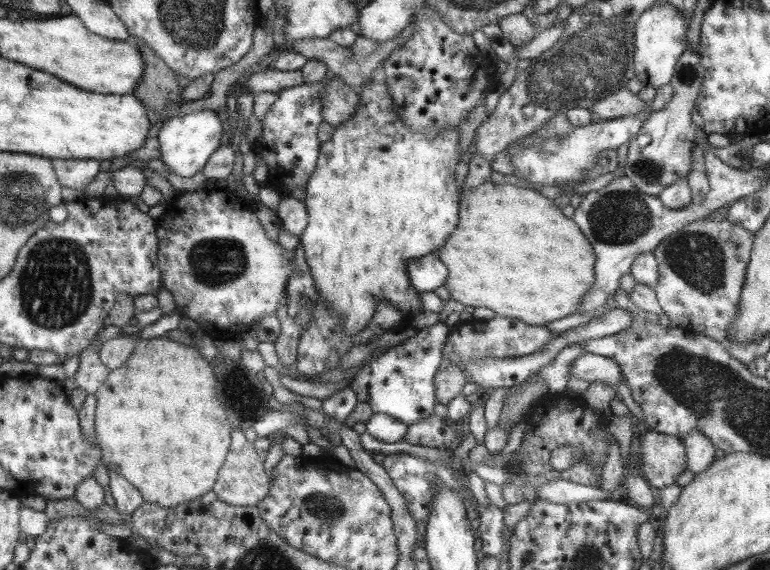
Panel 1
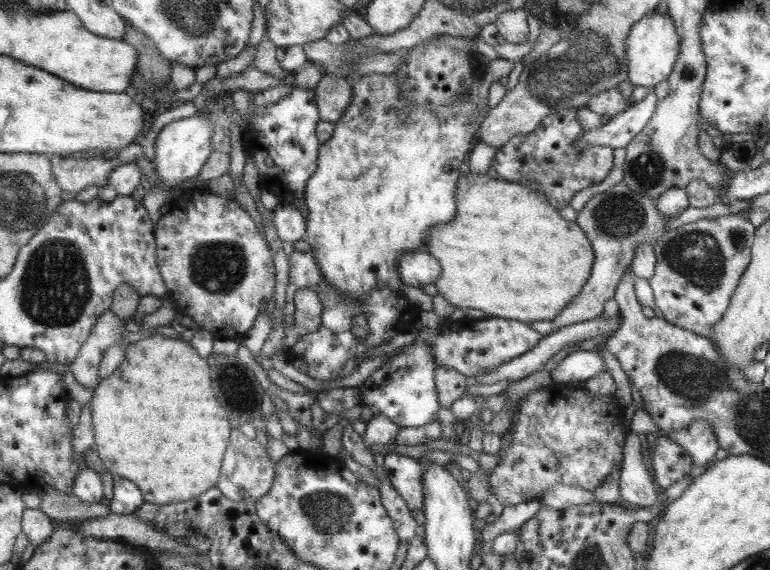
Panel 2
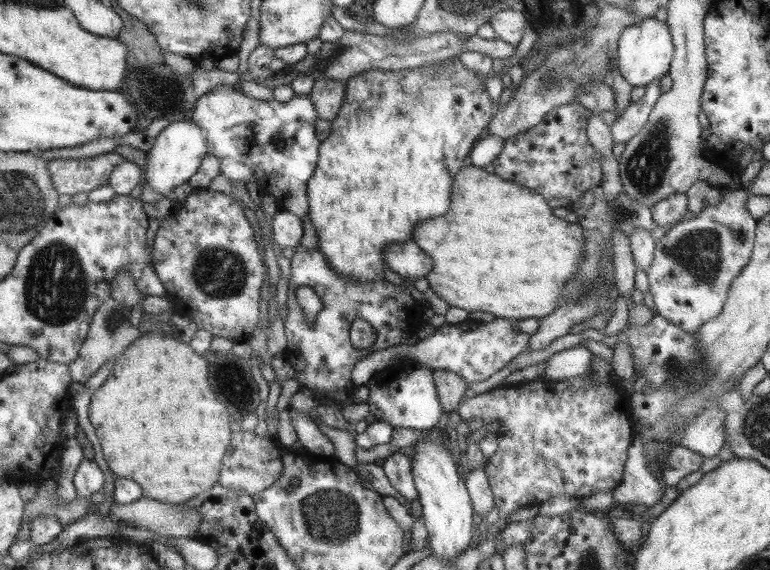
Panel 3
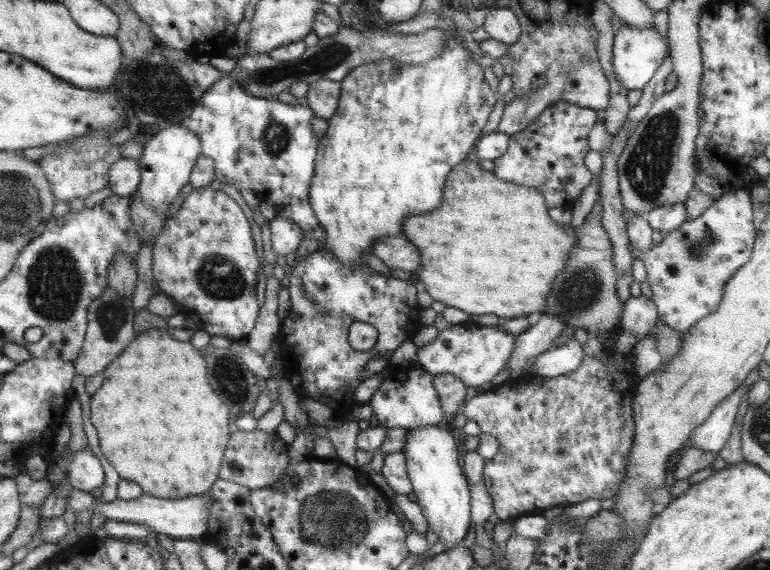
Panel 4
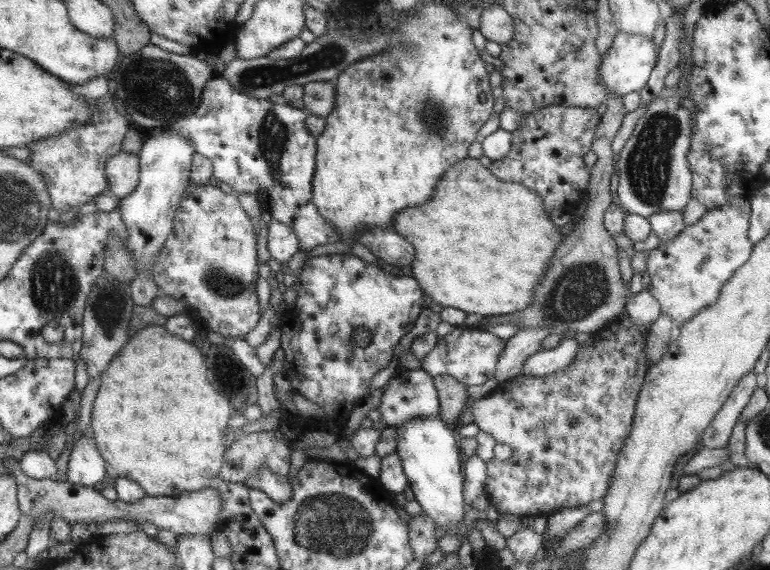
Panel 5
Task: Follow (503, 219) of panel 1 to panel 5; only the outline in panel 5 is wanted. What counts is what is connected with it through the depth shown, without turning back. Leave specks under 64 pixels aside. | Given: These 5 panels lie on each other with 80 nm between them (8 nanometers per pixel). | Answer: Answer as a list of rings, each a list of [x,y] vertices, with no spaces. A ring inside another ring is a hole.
[[[471,158],[453,164],[439,178],[441,180],[437,182],[437,188],[427,204],[403,208],[392,218],[392,229],[413,244],[415,254],[410,262],[411,277],[416,279],[425,296],[433,302],[441,307],[459,310],[467,314],[470,320],[529,308],[532,288],[544,275],[547,260],[563,238],[544,211],[543,200],[522,184],[493,177],[488,168]]]

